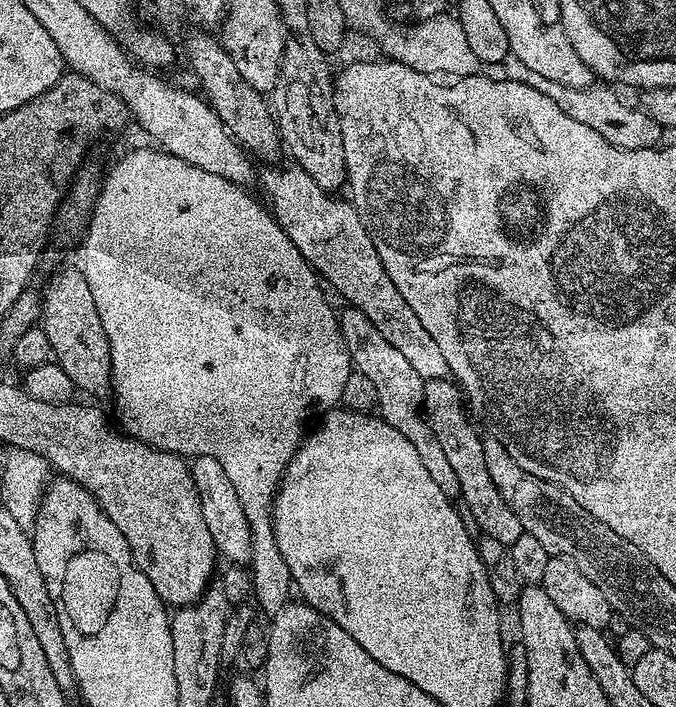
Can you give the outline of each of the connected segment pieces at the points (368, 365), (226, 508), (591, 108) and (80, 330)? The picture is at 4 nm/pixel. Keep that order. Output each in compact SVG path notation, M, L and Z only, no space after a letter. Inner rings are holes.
M351 306L345 307L345 312L339 313L340 332L344 335L344 344L348 351L352 353L352 363L355 371L366 374L366 378L371 378L374 386L378 389L378 415L402 438L407 438L410 446L418 450L418 458L422 458L422 466L426 466L426 471L430 473L430 478L438 482L442 494L449 498L456 498L460 495L458 478L454 474L454 466L450 466L450 461L446 458L446 453L442 451L442 446L438 446L438 438L432 432L432 427L424 418L424 379L410 366L410 361L402 354L402 350L394 350L390 342L386 342L384 335L378 331L378 326L366 318L362 310Z
M200 455L191 461L189 472L194 478L195 489L199 492L202 518L209 527L210 538L214 540L217 553L233 565L242 566L249 563L252 557L252 531L242 502L239 501L226 470L219 465L218 459L210 455Z
M511 54L504 59L503 66L508 79L542 90L542 94L546 94L546 98L550 98L550 102L558 102L558 110L562 110L562 114L570 114L570 118L582 122L582 126L590 126L590 130L602 134L602 138L606 138L606 142L626 150L646 150L659 145L660 124L654 122L654 118L650 118L650 114L644 111L643 107L636 105L635 108L632 104L623 104L612 93L615 91L611 87L593 86L574 90L570 86L558 86L558 82L550 82L550 78L542 78L538 74L534 74L534 70L530 70L530 66L526 66L526 62L522 62L522 58Z
M79 267L64 268L49 278L48 289L43 289L42 292L42 327L46 338L50 338L55 363L59 364L62 370L66 370L70 382L74 382L77 390L83 393L90 391L91 388L113 387L110 342L106 338L106 330L102 330L102 318L98 318L94 294L90 294L90 286Z

